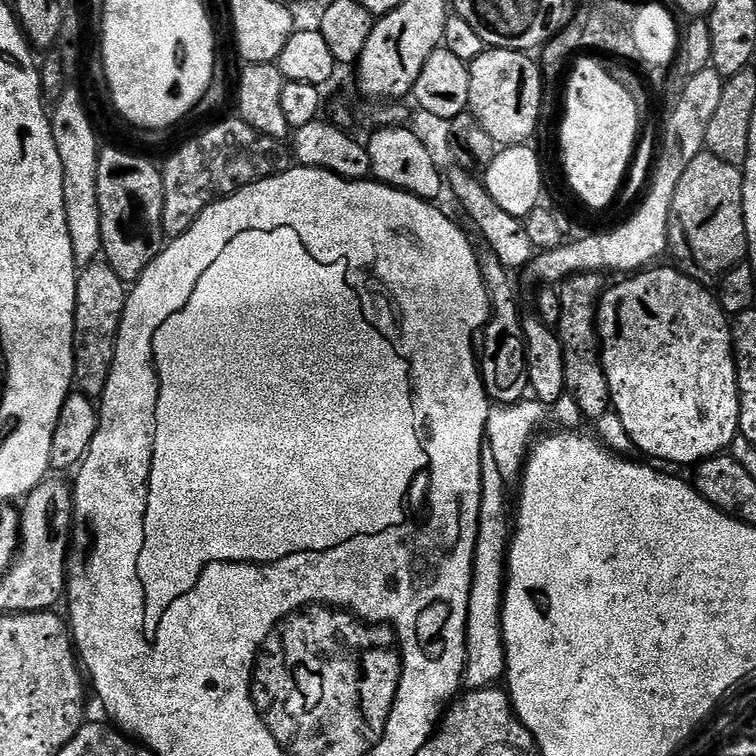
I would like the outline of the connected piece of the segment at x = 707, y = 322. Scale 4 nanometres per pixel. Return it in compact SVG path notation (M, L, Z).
M652 266L629 275L621 284L605 287L599 304L596 305L596 333L600 335L600 361L606 370L606 382L610 386L612 399L611 411L622 418L622 426L626 426L626 434L630 434L632 447L638 453L645 452L653 461L665 460L668 464L699 465L700 461L708 460L711 456L727 453L736 441L740 430L740 391L736 381L736 358L732 350L732 329L729 317L715 295L708 293L705 285L677 270L675 267L660 268Z

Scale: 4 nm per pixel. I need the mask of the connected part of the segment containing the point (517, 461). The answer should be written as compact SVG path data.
M567 394L551 407L535 398L525 398L519 400L516 404L493 403L489 407L484 439L487 448L494 453L494 463L497 464L498 471L502 474L505 482L519 481L524 470L524 462L527 460L528 453L541 431L539 428L548 419L552 419L556 423L555 427L560 430L576 430L582 424L578 406Z

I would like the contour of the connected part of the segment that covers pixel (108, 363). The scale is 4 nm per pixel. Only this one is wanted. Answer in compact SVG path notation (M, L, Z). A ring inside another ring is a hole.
M97 260L83 267L78 273L75 286L74 354L75 385L79 391L93 398L101 397L113 366L116 335L124 317L128 301L125 282L104 260Z

